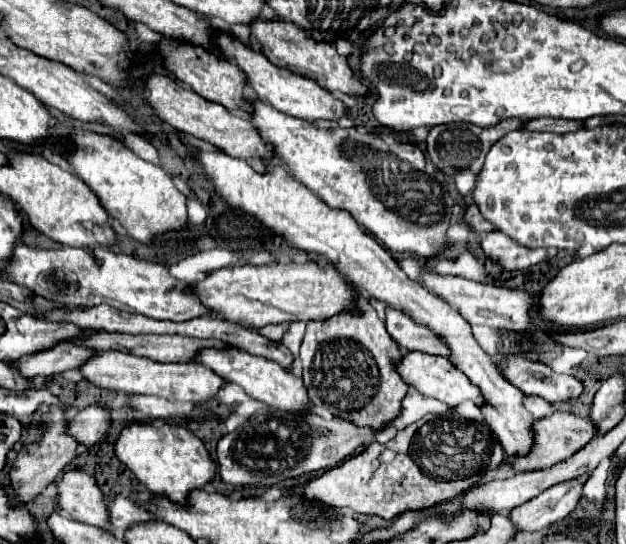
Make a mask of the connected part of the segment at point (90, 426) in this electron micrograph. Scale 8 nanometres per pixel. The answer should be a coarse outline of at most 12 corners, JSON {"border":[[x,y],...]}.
{"border":[[101,405],[81,409],[67,421],[79,447],[93,447],[109,429]]}

